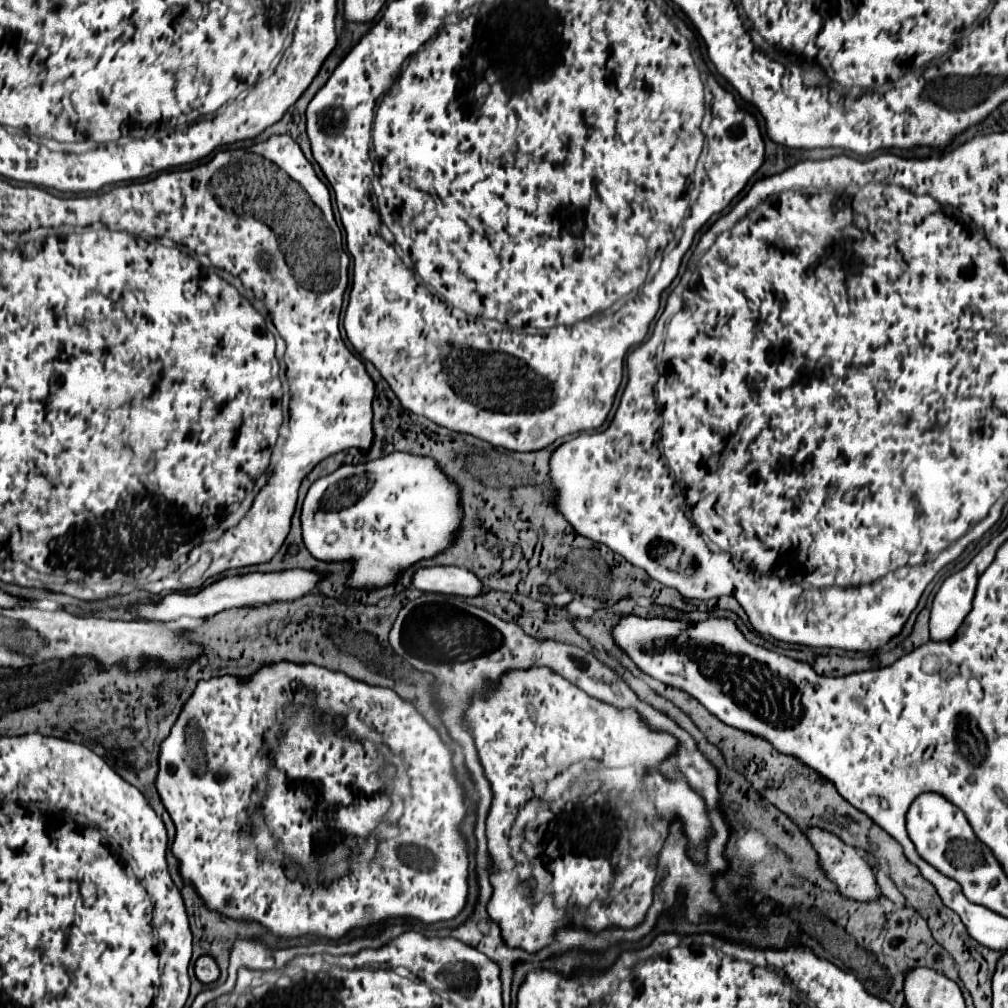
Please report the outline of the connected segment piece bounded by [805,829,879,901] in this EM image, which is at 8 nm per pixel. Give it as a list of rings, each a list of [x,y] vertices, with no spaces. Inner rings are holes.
[[[805,829],[805,835],[817,847],[819,861],[829,879],[839,885],[839,891],[855,899],[873,899],[879,893],[879,885],[871,873],[871,867],[853,847],[847,847],[841,839],[827,835],[827,831]],[[867,883],[867,887],[865,887]]]

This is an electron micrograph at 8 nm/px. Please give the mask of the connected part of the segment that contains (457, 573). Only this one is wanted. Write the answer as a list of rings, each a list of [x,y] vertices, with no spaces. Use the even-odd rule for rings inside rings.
[[[429,567],[417,569],[413,577],[413,587],[427,593],[443,593],[443,595],[461,595],[461,597],[477,597],[487,591],[477,575],[459,567]]]

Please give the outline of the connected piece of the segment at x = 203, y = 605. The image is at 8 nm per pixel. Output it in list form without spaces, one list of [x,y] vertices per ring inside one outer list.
[[[293,569],[293,573],[285,575],[269,575],[261,577],[259,573],[249,573],[249,575],[235,575],[235,577],[225,577],[205,589],[201,589],[195,595],[187,593],[169,593],[167,597],[161,599],[161,603],[153,605],[151,601],[139,603],[135,607],[135,613],[139,617],[145,617],[147,621],[177,621],[179,617],[211,617],[219,611],[231,609],[231,607],[245,607],[245,605],[265,605],[273,601],[293,601],[299,599],[307,593],[311,593],[319,581],[319,573],[315,571],[303,571],[303,569]]]

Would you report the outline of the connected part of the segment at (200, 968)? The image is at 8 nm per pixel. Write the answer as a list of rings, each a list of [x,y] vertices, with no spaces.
[[[201,955],[197,961],[195,961],[195,977],[201,981],[201,983],[213,983],[217,981],[219,977],[219,967],[215,963],[215,959],[211,955]]]

